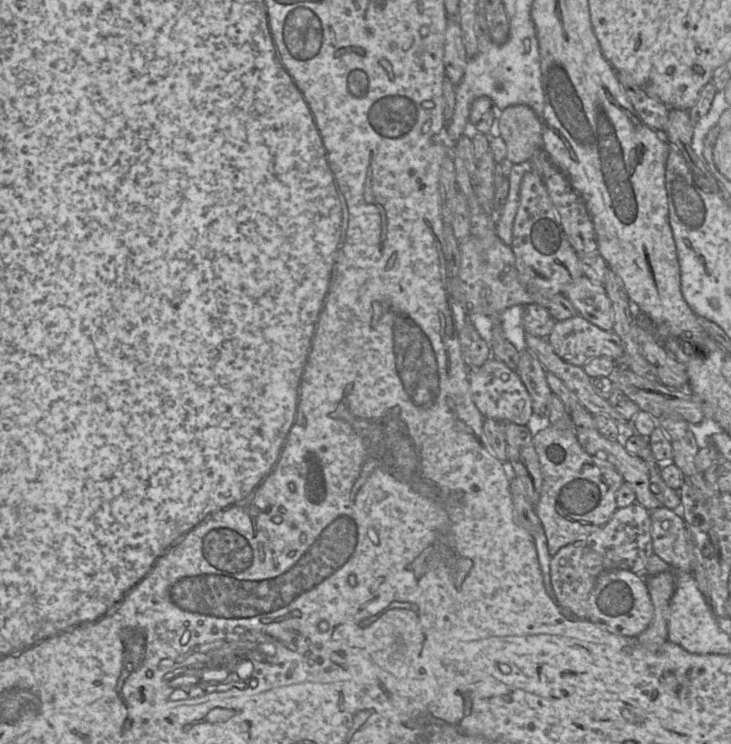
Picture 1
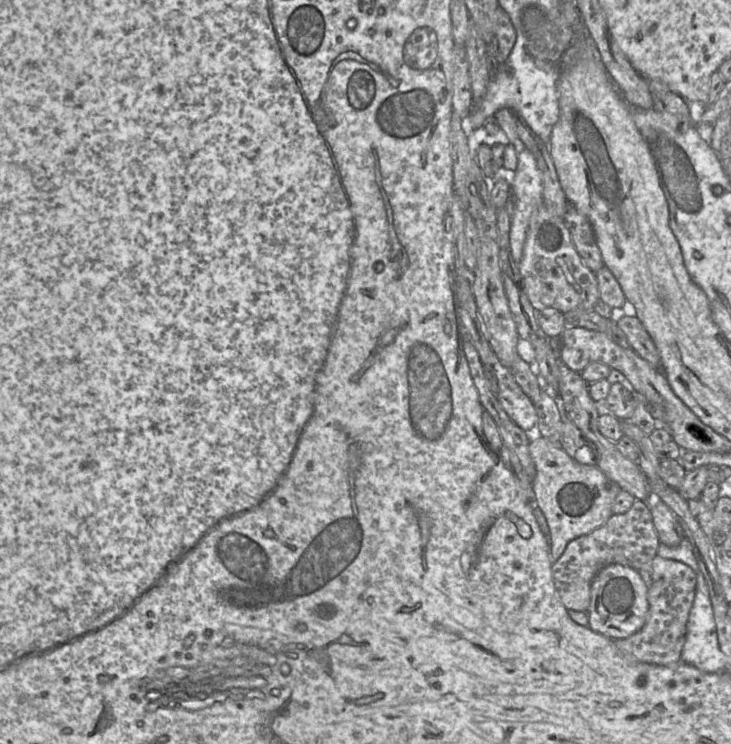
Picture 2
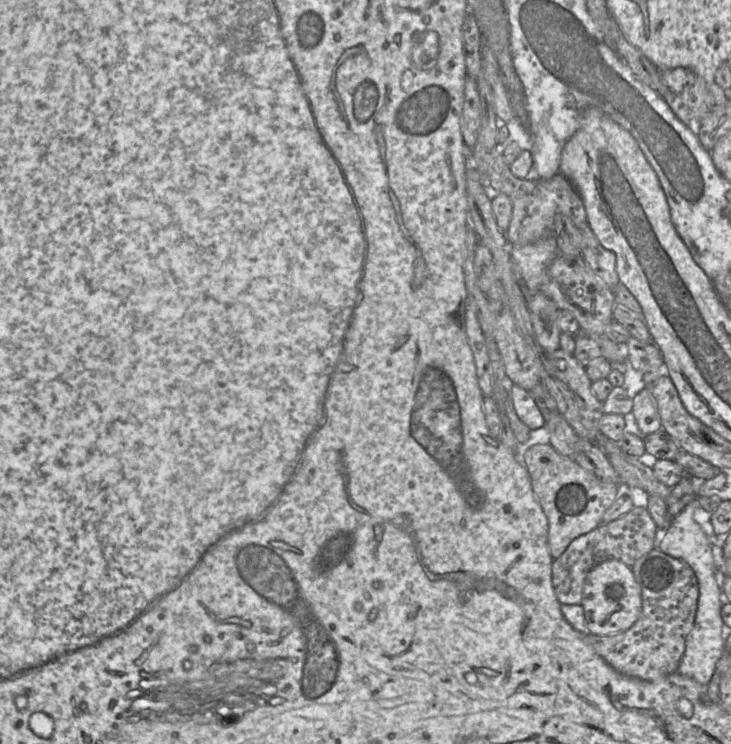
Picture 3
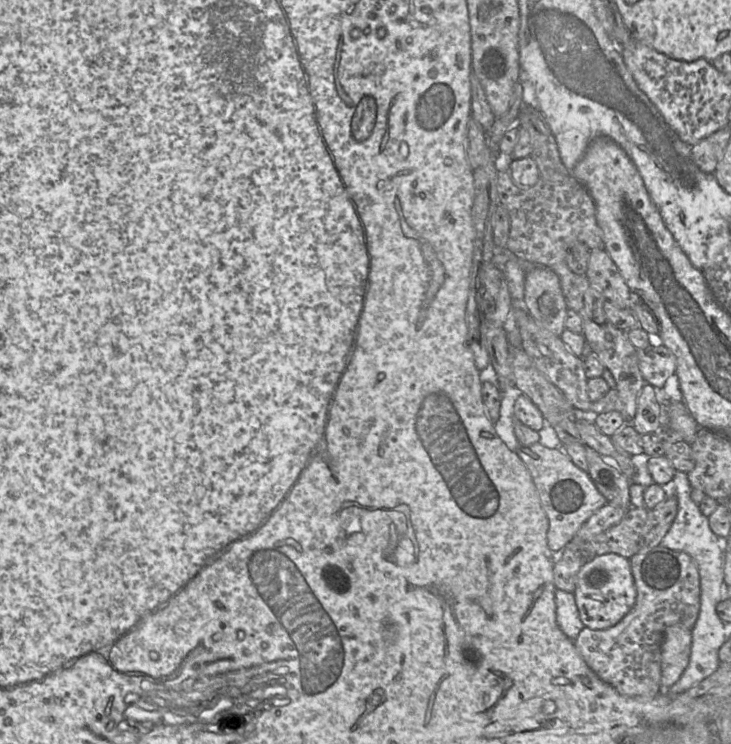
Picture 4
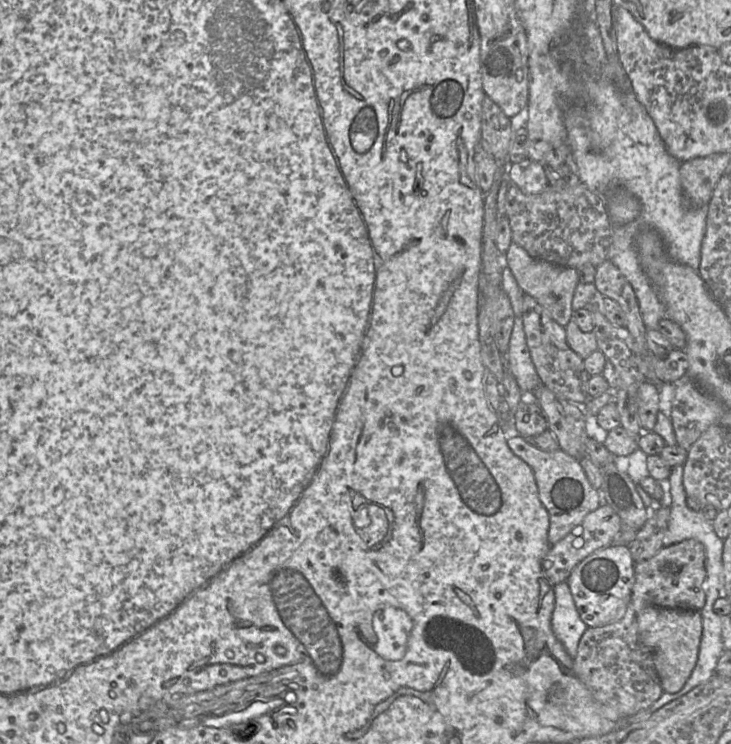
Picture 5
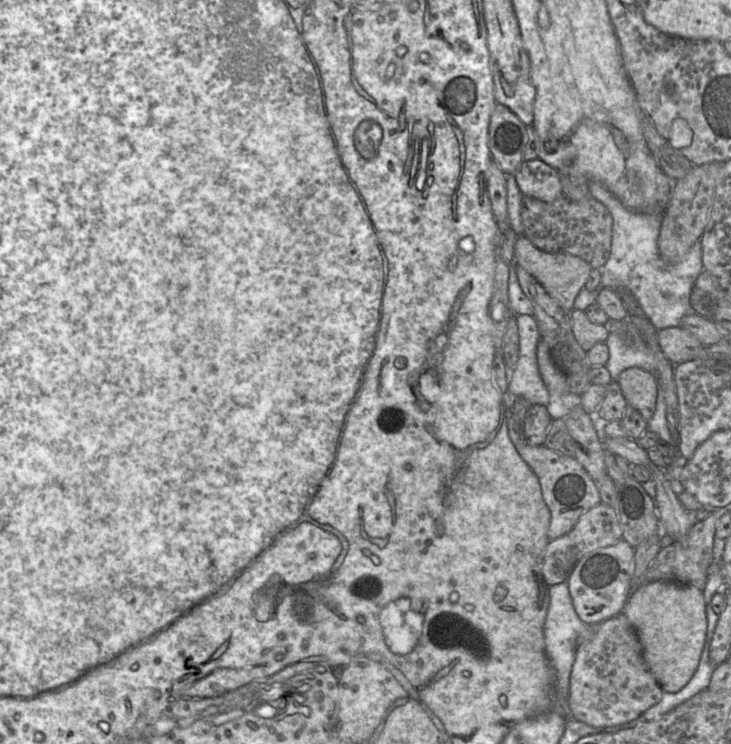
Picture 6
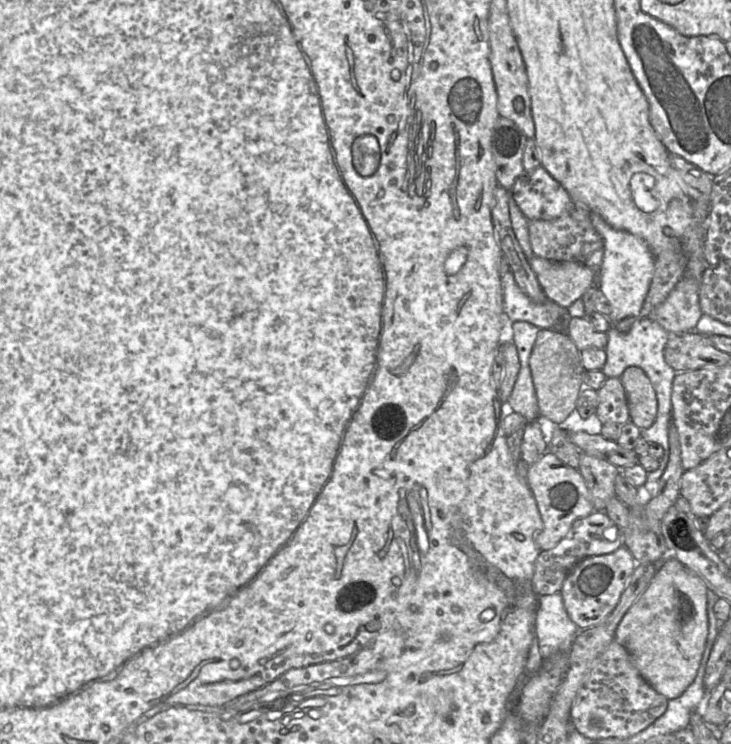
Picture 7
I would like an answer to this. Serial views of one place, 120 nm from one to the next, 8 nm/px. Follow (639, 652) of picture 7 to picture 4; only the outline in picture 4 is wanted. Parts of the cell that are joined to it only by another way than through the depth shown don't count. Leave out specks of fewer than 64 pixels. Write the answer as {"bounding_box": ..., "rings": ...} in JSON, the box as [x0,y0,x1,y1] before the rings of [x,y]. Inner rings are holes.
{"bounding_box":[661,624,692,689],"rings":[[[680,624],[666,628],[661,645],[661,685],[669,689],[688,666],[692,643],[692,629]]]}

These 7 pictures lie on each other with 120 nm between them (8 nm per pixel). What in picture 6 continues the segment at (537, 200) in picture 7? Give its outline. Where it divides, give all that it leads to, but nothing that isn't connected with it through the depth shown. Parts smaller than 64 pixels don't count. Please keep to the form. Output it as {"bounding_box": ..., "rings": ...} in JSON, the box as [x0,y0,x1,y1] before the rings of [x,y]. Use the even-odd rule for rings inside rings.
{"bounding_box":[514,158,563,203],"rings":[[[538,158],[523,161],[514,177],[523,196],[547,203],[563,196],[558,171]]]}

